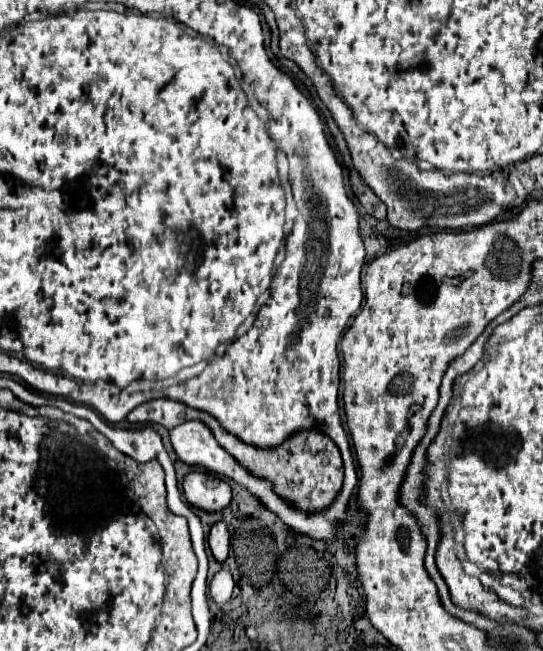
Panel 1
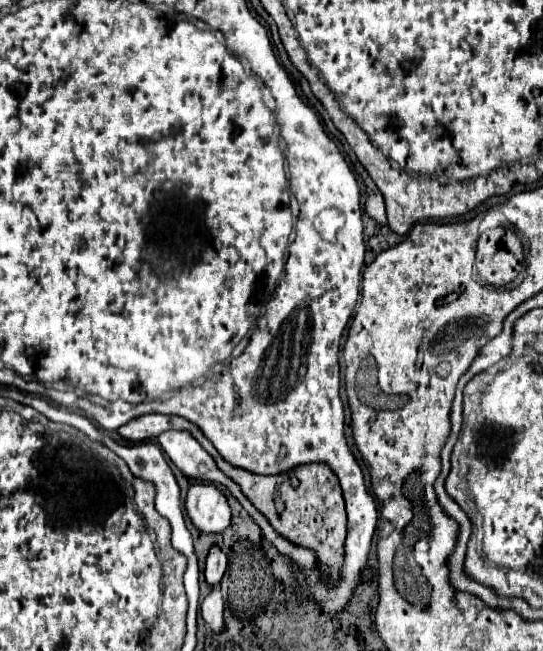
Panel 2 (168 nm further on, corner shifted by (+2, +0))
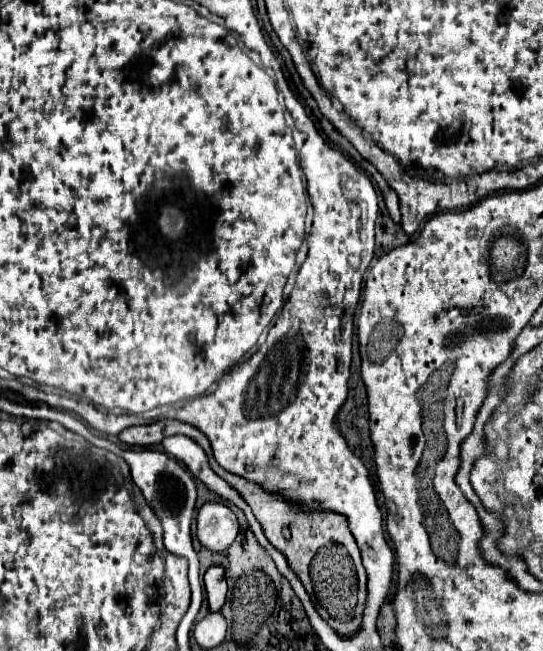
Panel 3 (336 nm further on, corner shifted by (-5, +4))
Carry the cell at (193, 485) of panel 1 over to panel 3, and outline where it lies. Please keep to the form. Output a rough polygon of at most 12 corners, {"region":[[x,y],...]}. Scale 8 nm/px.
{"region":[[208,502],[196,536],[212,552],[226,552],[238,534],[232,510]]}

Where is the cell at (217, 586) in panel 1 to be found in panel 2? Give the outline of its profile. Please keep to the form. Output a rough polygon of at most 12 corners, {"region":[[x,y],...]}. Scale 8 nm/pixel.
{"region":[[219,588],[201,602],[201,616],[213,632],[223,628],[225,600]]}

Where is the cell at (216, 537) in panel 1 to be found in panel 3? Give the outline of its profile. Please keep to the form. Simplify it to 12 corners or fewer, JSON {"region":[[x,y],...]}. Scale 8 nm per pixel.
{"region":[[224,568],[204,574],[210,612],[220,612],[226,600]]}

